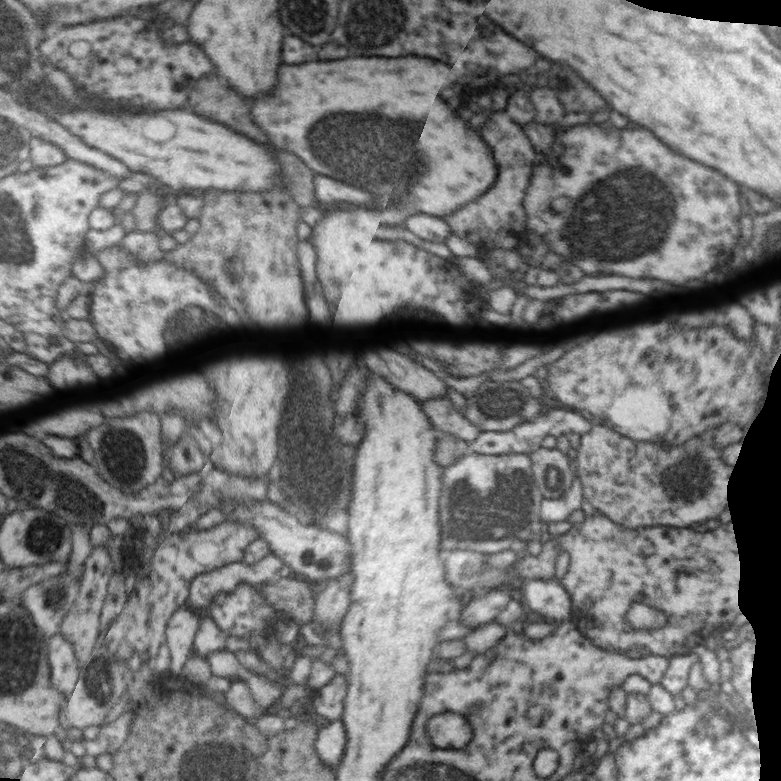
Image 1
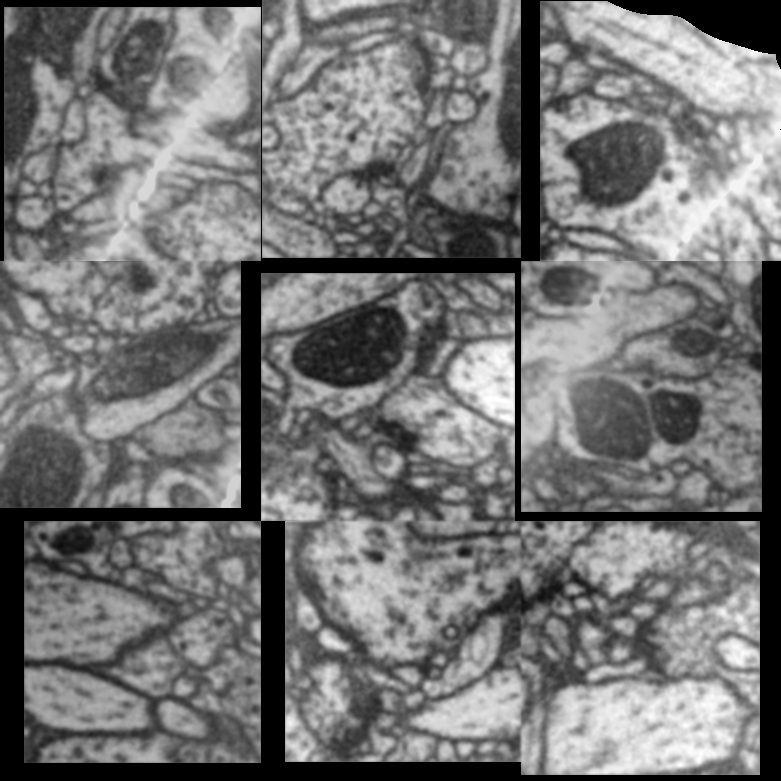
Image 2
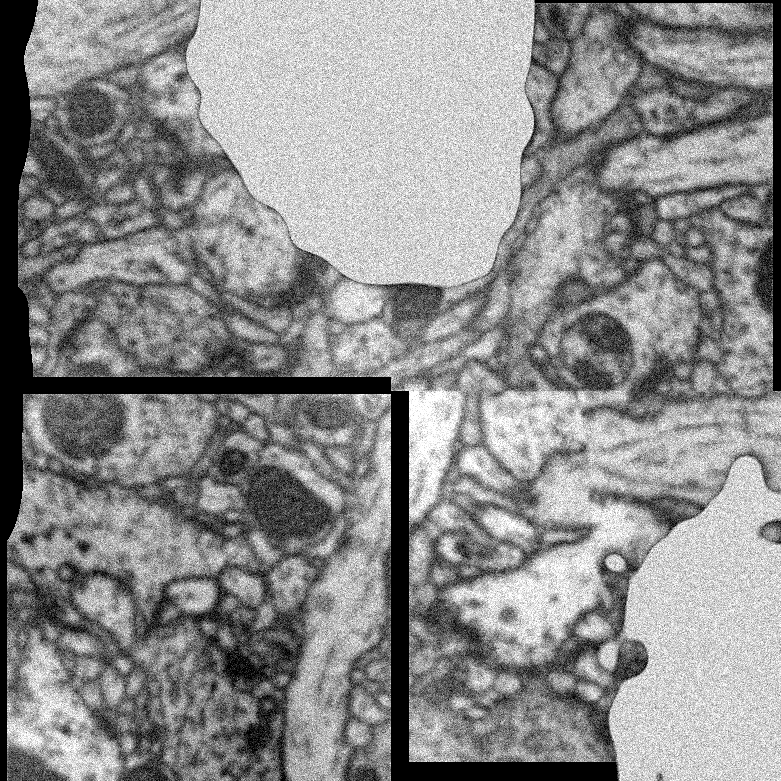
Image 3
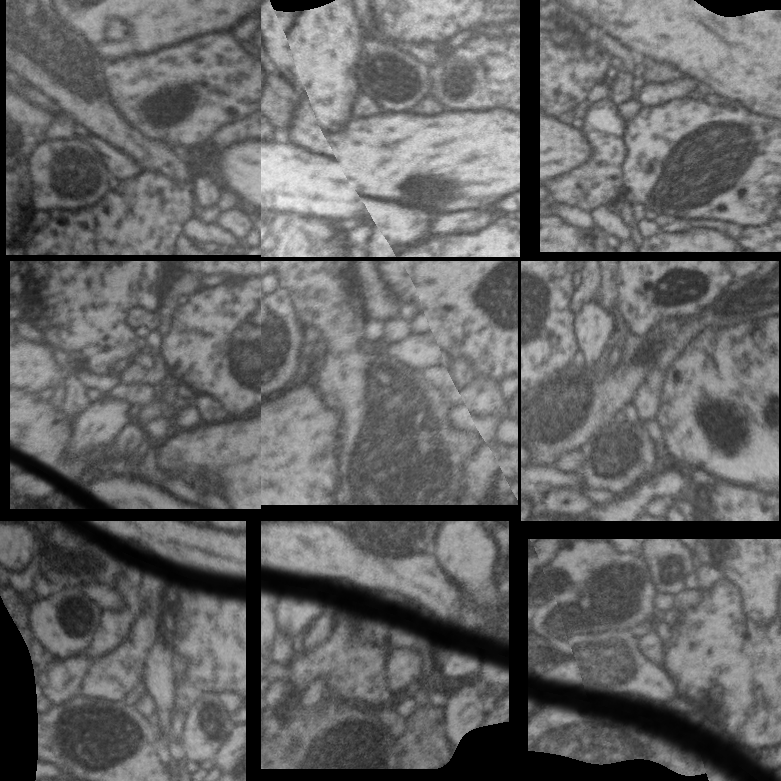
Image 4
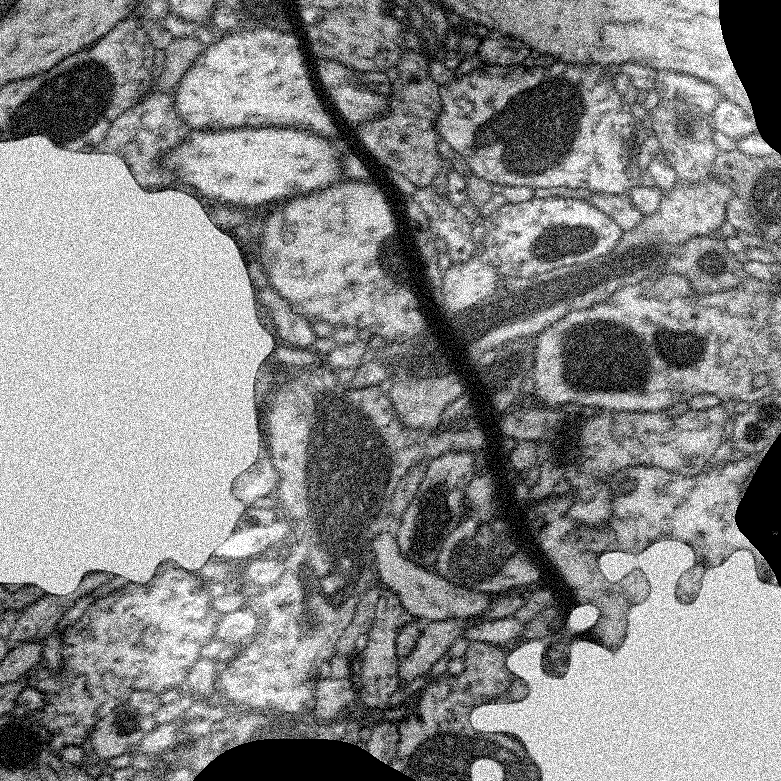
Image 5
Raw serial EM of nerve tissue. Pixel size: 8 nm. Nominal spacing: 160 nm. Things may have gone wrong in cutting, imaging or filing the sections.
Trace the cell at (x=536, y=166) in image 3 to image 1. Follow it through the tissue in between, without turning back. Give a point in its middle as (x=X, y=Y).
(x=330, y=191)

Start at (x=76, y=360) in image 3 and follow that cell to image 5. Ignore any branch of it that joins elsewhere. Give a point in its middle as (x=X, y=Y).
(x=599, y=446)

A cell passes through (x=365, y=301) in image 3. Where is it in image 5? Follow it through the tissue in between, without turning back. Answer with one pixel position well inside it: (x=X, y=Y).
(x=466, y=282)

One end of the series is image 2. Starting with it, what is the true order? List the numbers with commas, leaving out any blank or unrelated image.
2, 5, 4, 1, 3

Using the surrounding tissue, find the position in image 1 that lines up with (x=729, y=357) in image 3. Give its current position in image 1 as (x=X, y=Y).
(x=54, y=311)

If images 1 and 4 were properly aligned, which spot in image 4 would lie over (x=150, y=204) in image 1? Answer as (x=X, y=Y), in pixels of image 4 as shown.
(x=230, y=212)

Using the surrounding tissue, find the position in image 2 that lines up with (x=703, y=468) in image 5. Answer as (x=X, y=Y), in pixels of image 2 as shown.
(x=488, y=527)

